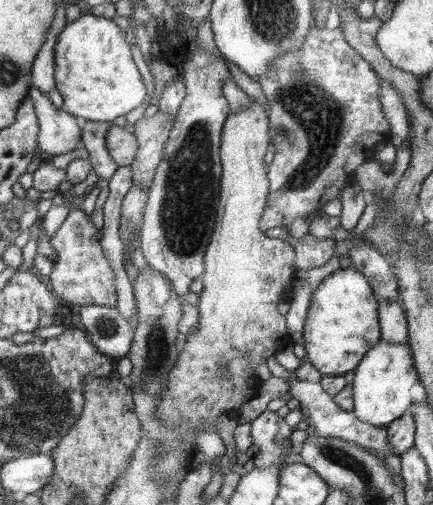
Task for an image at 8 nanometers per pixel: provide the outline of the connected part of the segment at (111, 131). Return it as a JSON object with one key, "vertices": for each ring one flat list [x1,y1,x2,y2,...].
{"vertices":[[111,124,107,128,105,137,108,152,114,162,119,167,131,165,137,156,138,148,140,148,135,134,124,127]]}

